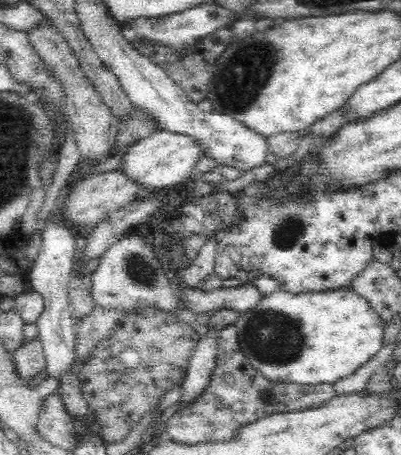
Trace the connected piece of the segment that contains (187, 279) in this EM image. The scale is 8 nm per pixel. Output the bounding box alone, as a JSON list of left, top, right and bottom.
[175,237,218,289]

